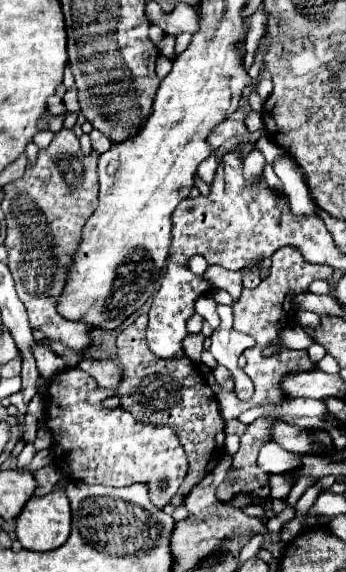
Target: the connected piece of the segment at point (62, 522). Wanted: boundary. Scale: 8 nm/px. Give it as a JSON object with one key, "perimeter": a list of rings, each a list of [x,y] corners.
{"perimeter":[[[56,488],[44,496],[32,496],[16,518],[16,538],[26,550],[36,552],[54,550],[66,542],[68,534],[70,534],[70,502],[62,488]]]}

